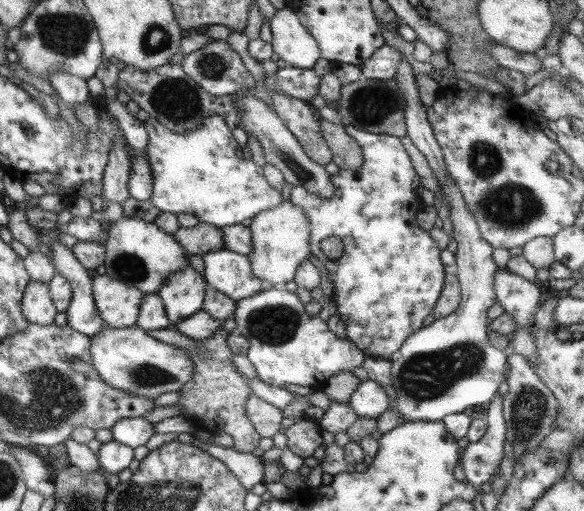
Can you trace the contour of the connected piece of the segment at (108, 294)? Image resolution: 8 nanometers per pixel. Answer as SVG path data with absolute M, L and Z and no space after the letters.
M92 273L91 293L95 308L107 328L129 328L136 323L142 291L112 280L106 274Z

